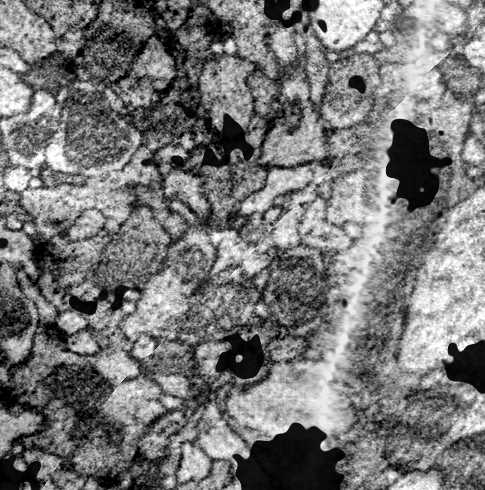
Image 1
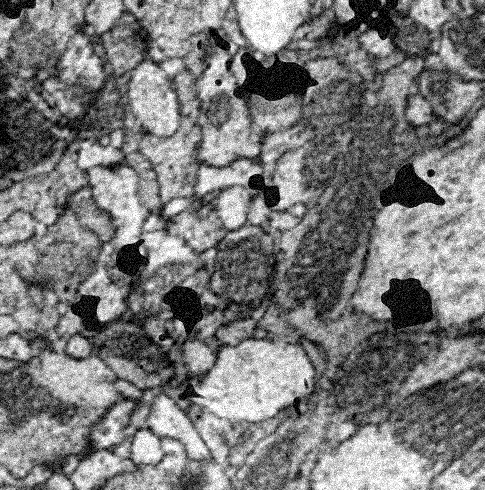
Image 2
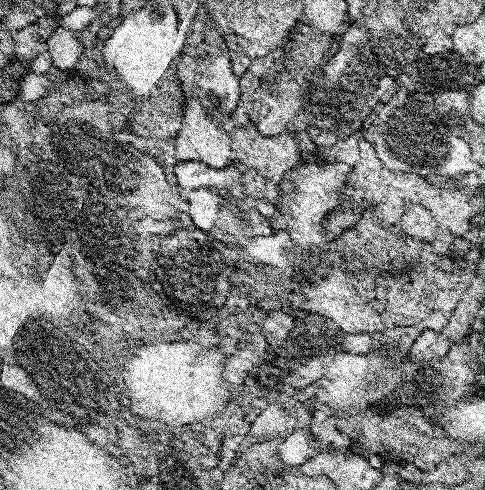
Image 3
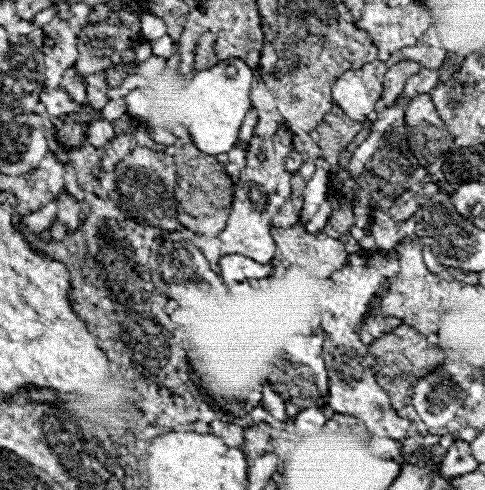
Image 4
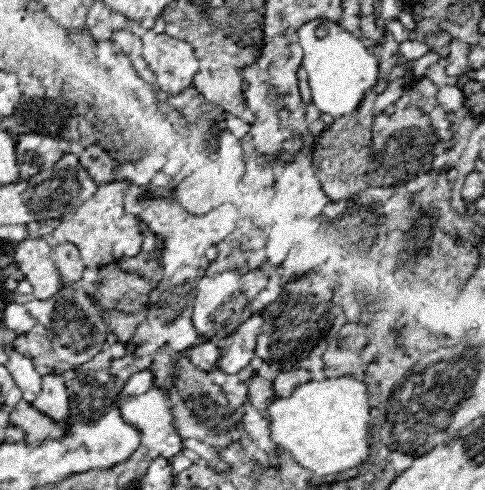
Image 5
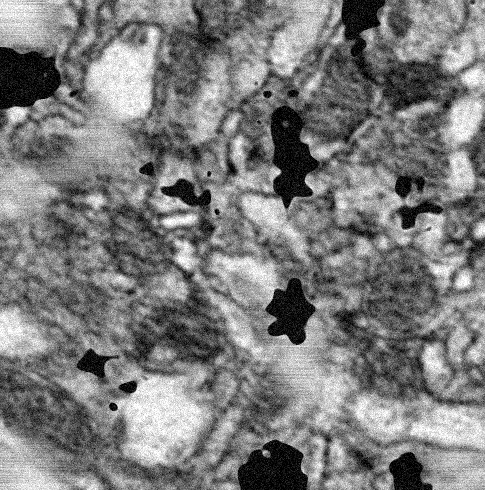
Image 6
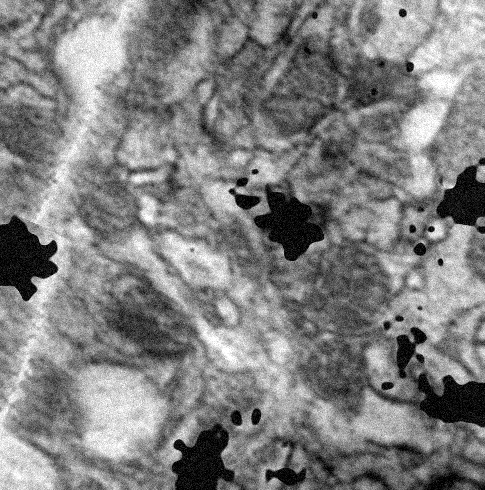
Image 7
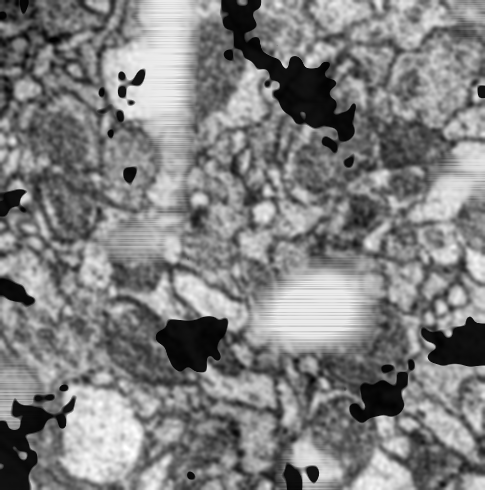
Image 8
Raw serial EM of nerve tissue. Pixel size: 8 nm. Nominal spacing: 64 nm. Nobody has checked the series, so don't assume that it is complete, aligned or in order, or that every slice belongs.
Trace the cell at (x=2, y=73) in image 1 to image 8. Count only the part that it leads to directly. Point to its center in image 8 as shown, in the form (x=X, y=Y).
(x=445, y=200)

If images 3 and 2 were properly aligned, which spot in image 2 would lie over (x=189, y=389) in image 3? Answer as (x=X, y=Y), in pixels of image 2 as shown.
(x=254, y=387)

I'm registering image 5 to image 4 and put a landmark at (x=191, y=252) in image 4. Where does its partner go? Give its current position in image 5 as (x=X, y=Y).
(x=348, y=212)

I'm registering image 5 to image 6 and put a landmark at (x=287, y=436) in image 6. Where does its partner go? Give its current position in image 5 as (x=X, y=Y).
(x=208, y=458)

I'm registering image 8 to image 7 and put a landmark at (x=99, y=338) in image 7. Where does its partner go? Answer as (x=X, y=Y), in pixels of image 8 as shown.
(x=93, y=357)

